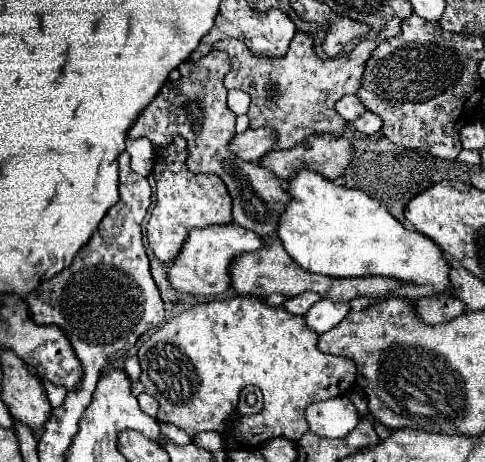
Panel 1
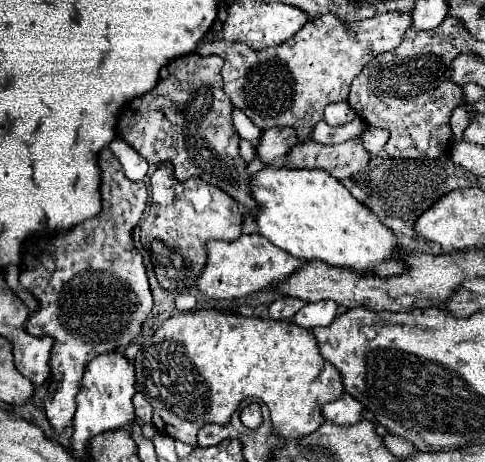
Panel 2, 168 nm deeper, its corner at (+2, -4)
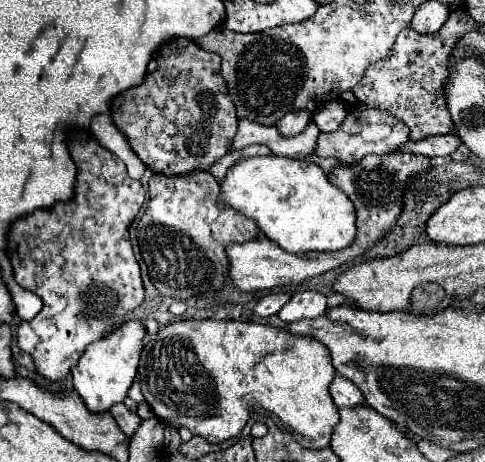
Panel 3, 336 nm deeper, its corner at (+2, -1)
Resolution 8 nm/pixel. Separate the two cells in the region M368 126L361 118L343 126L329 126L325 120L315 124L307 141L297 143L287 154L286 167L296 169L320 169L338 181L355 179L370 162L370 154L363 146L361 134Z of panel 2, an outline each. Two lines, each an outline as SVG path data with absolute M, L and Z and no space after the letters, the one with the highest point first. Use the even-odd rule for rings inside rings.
M354 118L352 122L343 124L343 126L329 126L325 120L315 124L309 139L318 144L335 145L352 140L355 136L361 135L368 126L361 118Z
M362 136L340 144L325 145L311 139L297 143L287 154L286 167L320 169L338 181L355 179L370 162L370 154L363 146Z

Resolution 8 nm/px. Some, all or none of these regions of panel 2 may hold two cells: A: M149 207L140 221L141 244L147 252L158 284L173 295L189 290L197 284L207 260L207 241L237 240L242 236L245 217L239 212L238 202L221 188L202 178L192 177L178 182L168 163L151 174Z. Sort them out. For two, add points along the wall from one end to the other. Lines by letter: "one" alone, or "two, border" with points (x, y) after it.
A: one

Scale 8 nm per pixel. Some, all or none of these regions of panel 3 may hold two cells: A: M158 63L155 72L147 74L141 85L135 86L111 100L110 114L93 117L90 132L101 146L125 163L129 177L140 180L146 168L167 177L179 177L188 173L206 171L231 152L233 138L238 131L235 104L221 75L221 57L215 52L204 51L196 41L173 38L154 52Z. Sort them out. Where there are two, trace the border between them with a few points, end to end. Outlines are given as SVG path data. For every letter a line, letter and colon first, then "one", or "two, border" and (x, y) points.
A: two, border (110, 114), (112, 123), (124, 135), (132, 150), (146, 167)

